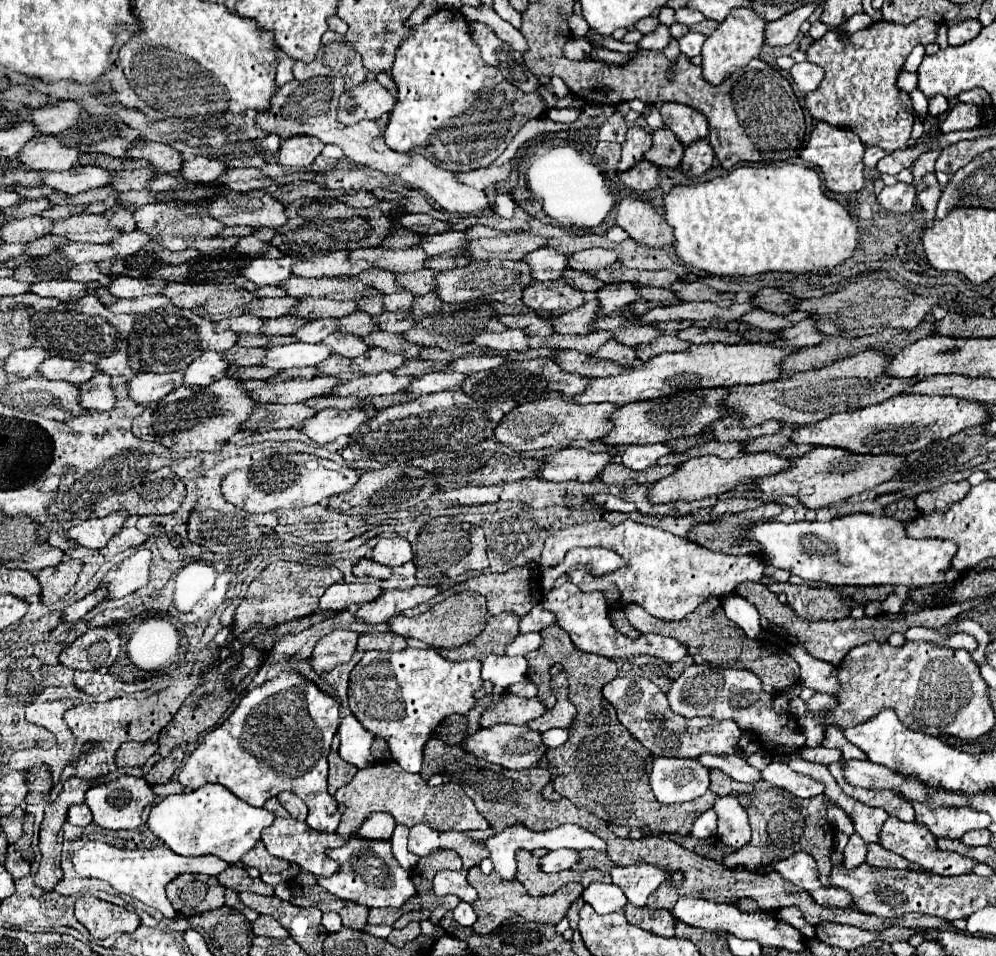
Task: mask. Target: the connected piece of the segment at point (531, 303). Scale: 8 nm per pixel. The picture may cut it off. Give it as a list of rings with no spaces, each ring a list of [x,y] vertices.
[[[563,278],[533,282],[523,296],[523,304],[539,314],[565,314],[583,306],[583,292],[569,286]]]

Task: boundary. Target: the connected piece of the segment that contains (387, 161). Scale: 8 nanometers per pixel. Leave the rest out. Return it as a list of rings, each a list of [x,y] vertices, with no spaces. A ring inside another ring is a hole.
[[[329,78],[325,82],[317,82],[313,86],[305,86],[305,82],[291,80],[283,84],[273,96],[271,96],[271,108],[267,112],[257,112],[255,122],[265,130],[265,132],[275,132],[281,136],[281,140],[297,136],[297,134],[309,134],[317,136],[325,144],[337,144],[347,158],[355,164],[365,164],[371,168],[377,168],[385,174],[393,174],[399,168],[403,168],[409,158],[403,154],[393,152],[387,148],[383,140],[377,140],[379,128],[375,122],[359,122],[355,126],[345,126],[343,122],[337,120],[337,98],[343,94],[343,78]],[[303,118],[311,118],[311,122],[301,122]]]

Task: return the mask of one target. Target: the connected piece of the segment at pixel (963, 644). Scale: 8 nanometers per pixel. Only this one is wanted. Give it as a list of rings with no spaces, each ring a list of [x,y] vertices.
[[[953,634],[953,636],[947,640],[947,644],[949,644],[951,648],[965,648],[965,650],[969,650],[969,652],[973,652],[973,650],[977,648],[977,640],[975,640],[971,634]]]

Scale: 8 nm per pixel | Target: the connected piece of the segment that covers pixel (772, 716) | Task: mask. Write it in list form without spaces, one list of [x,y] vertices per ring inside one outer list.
[[[689,666],[685,672],[673,682],[667,692],[671,710],[675,714],[693,718],[693,716],[713,716],[717,720],[731,718],[737,722],[741,730],[753,730],[759,734],[765,750],[775,750],[775,754],[791,754],[799,752],[805,746],[805,736],[797,726],[795,716],[777,714],[773,708],[773,696],[767,694],[761,686],[759,676],[751,670],[739,668],[711,668],[711,666]]]

